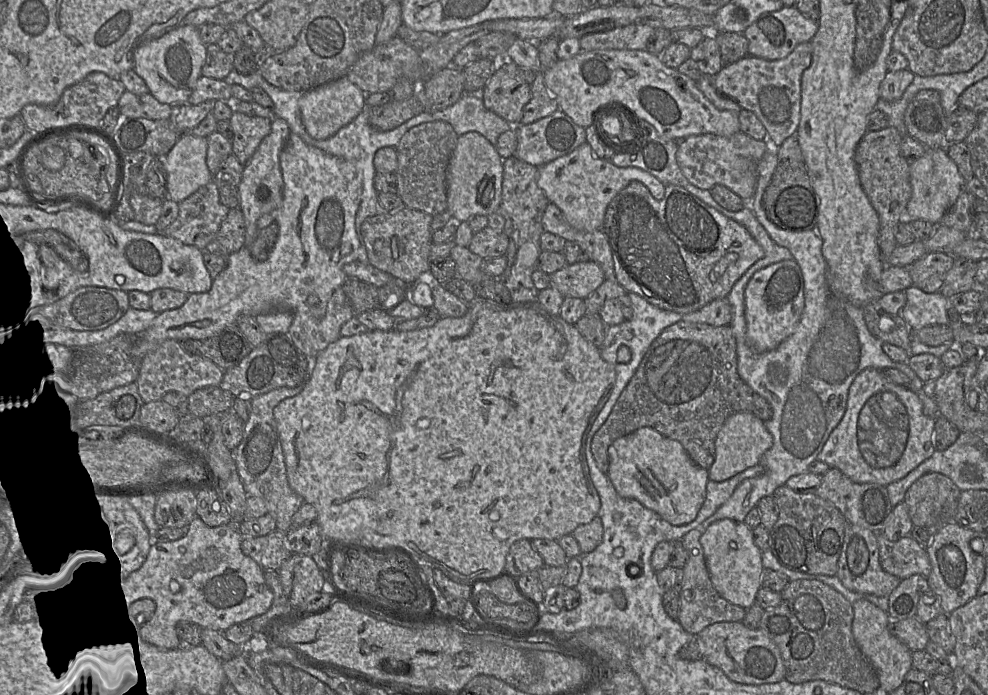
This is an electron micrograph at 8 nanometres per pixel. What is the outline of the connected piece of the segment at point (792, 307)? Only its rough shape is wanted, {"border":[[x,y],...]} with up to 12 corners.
{"border":[[795,261],[758,270],[745,289],[747,340],[775,349],[804,310]]}

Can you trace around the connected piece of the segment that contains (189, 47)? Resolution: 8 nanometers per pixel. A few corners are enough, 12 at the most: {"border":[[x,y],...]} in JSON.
{"border":[[181,25],[140,43],[133,70],[160,102],[188,99],[207,46]]}

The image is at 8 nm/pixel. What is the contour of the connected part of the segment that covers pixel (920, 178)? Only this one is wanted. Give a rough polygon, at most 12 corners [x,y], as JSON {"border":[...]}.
{"border":[[945,147],[910,160],[905,217],[937,226],[965,180]]}

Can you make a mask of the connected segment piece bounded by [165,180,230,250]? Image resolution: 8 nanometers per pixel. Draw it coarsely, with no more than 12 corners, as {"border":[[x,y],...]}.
{"border":[[212,180],[179,203],[165,235],[204,250],[230,208]]}

